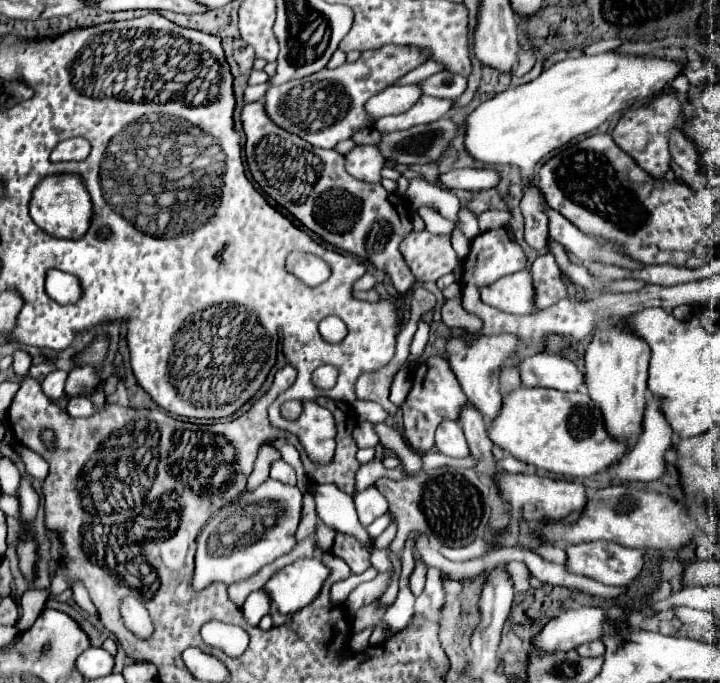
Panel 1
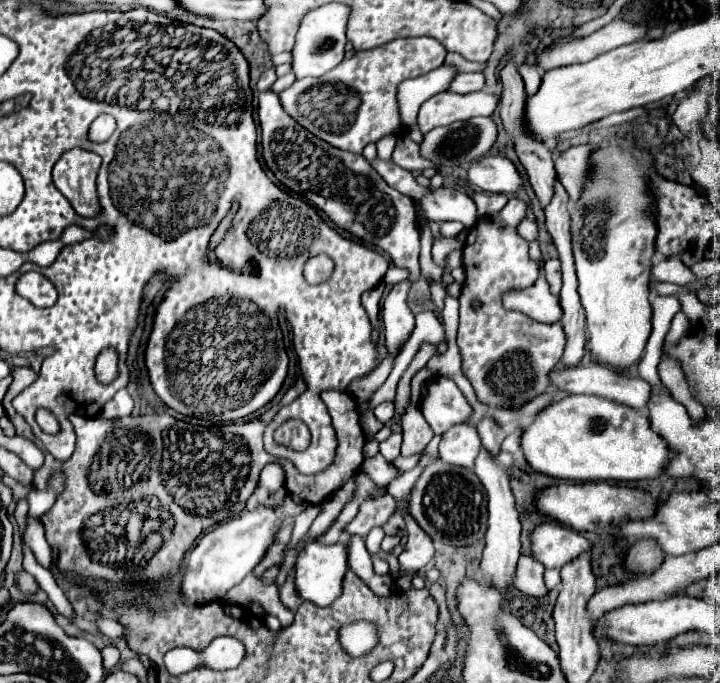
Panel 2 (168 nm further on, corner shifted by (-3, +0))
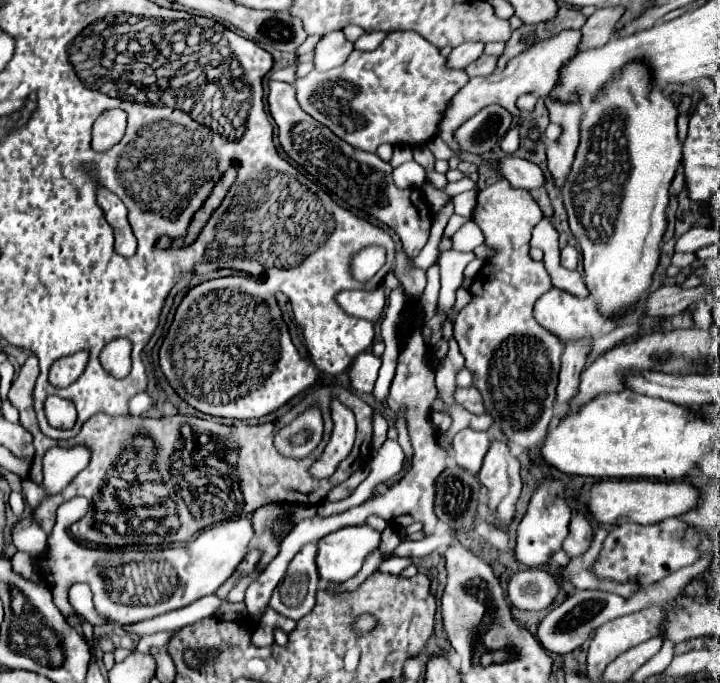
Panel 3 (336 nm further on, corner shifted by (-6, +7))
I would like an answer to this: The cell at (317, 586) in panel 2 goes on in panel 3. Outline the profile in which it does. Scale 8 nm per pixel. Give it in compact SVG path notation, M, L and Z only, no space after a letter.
M366 523L342 527L322 537L316 557L320 579L342 583L354 577L362 569L364 559L372 551L380 549L380 541L382 533L368 527Z

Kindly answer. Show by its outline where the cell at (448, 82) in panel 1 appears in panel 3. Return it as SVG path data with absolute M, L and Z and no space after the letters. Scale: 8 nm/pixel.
M480 55L474 63L470 63L464 71L468 73L468 77L476 77L476 75L490 75L496 69L496 61L498 57L494 55Z

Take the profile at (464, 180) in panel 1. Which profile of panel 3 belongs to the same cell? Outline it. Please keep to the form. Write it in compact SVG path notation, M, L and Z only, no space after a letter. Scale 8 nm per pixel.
M504 157L500 161L496 161L494 165L500 175L504 179L510 181L512 187L520 187L520 189L538 189L544 185L544 173L540 171L538 165L534 165L528 159L518 159L518 157Z

